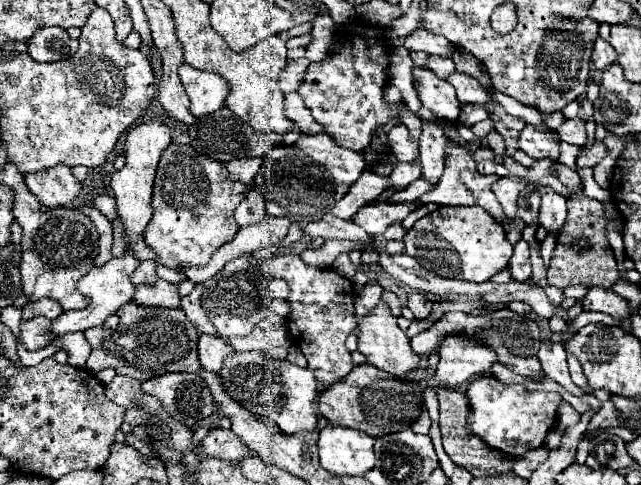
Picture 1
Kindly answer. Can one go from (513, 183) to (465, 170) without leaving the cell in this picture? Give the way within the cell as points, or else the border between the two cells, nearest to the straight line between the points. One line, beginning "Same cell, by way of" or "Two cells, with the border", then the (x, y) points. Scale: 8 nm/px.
Two cells, with the border (498, 177), (498, 180), (494, 181), (492, 185), (494, 195), (509, 218), (518, 217)

